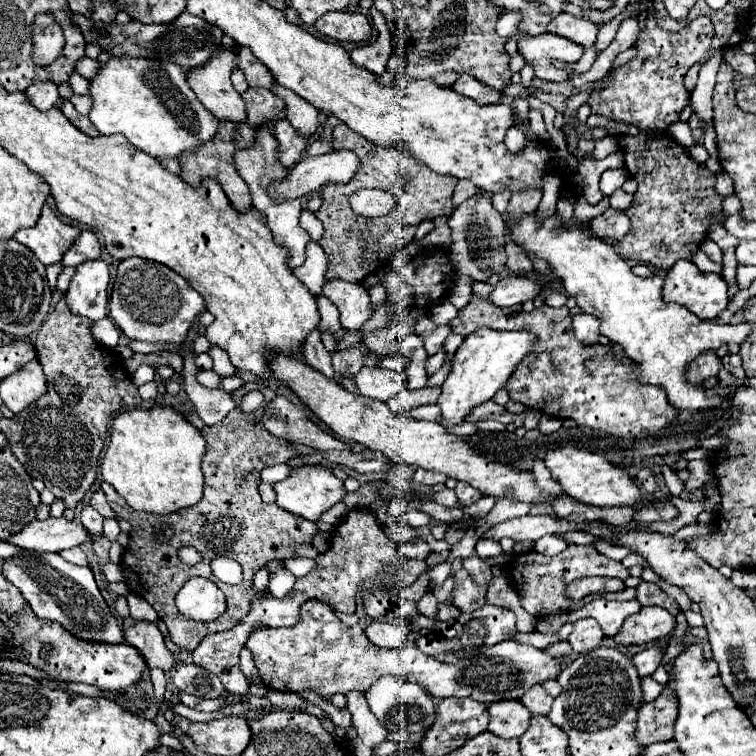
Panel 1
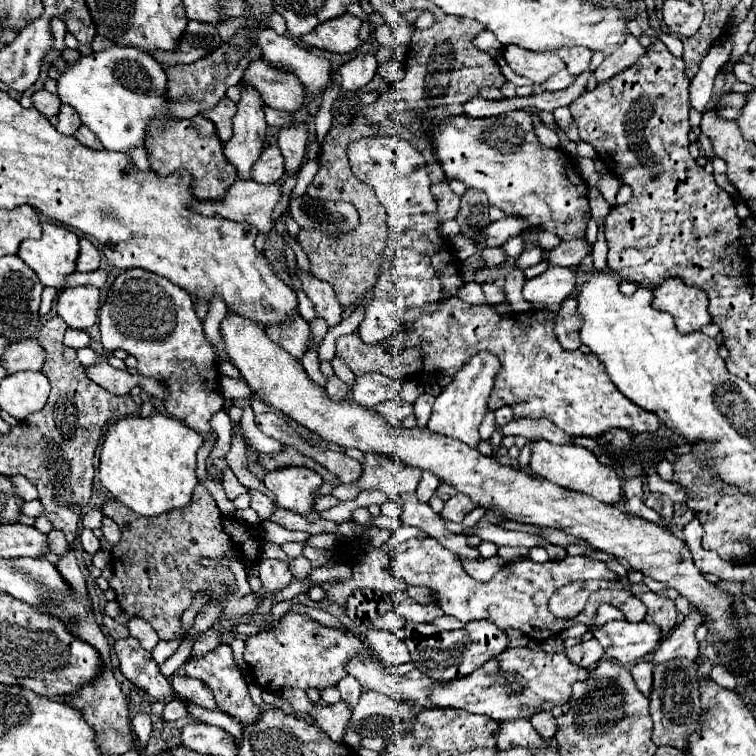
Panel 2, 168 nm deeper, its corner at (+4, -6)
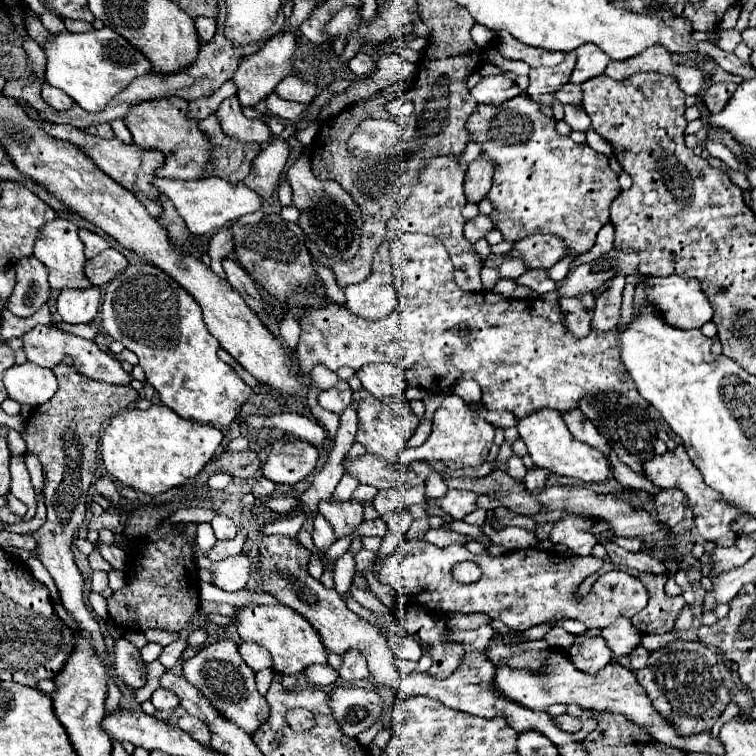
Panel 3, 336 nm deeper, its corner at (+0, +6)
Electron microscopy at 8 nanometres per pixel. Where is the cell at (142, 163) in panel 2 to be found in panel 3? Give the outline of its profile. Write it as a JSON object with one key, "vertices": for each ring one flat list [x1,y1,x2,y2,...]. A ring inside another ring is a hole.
{"vertices":[[114,120,110,126,112,126,112,130,114,130,116,138,120,138,122,142,128,142,128,144,132,142,132,134,130,134,130,130,126,128,126,124,124,124,122,120]]}

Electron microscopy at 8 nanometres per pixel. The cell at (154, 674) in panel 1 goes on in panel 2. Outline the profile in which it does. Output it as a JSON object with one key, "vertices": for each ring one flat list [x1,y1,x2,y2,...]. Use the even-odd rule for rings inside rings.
{"vertices":[[136,714,132,718,132,728,140,740,140,752,146,748,146,742,154,730,154,722,152,722,152,716,150,714]]}

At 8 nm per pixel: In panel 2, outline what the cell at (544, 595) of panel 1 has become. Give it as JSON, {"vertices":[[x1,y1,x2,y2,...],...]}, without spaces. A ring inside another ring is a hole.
{"vertices":[[411,538,401,543,391,552,392,574,406,586,428,586,440,594,440,606,444,614,458,618,460,622,488,618,498,624,498,628,518,628,534,640,546,640,570,626,574,620,556,618,548,610,548,598,562,586,574,580,614,580,618,574,612,572,604,562,592,560,588,556,566,556,562,560,548,560,546,564,536,564,530,558,506,564,490,582,476,582,470,578,460,560,440,546,434,538]]}

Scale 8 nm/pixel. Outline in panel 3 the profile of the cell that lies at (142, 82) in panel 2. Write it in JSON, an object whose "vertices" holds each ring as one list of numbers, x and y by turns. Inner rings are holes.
{"vertices":[[102,28,102,30,88,30,88,32,60,32,60,34,50,34,48,40,42,46,44,54,46,54,46,82,54,88,60,88,62,92,66,92,80,108,84,108,86,112,100,112,104,110,104,106,118,94,122,92,122,88,126,88,134,78,148,74,150,72,150,62,136,52,136,48,132,48,132,44,128,44,128,40,124,40,120,34,116,34,110,28]]}

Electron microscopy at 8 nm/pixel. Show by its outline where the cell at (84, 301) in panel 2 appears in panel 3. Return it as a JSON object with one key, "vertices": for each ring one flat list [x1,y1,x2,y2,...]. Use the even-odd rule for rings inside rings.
{"vertices":[[96,286,88,290,62,290,56,302,60,318,68,324,92,322,98,312,100,290]]}

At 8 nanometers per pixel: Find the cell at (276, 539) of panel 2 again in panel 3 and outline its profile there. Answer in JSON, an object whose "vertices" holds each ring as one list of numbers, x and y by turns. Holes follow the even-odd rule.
{"vertices":[[356,390,352,394,352,402,356,406,356,414,358,414,358,434,356,434,356,442,360,442,366,452,382,456,388,462,396,462,400,452,406,448,408,440,412,438,412,434,416,432,420,420,414,416,410,402,406,400,406,396,394,396,394,398,374,398,370,392]]}

